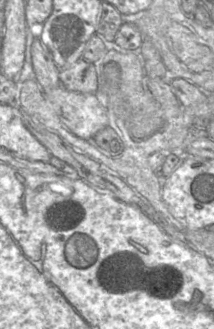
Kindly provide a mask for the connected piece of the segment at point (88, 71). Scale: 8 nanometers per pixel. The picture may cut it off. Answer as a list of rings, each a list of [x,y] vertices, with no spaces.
[[[82,58],[68,69],[60,70],[60,84],[69,91],[96,94],[98,77],[93,63]]]

